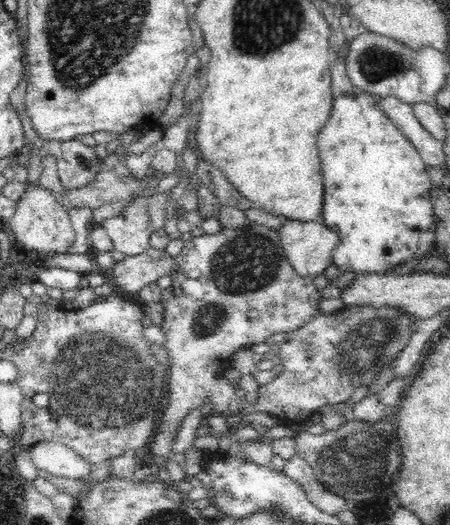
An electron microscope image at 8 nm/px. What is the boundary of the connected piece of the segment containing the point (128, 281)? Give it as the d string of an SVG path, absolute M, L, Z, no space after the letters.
M147 248L141 255L127 256L112 266L115 289L134 294L169 274L174 266L175 260L164 249Z

